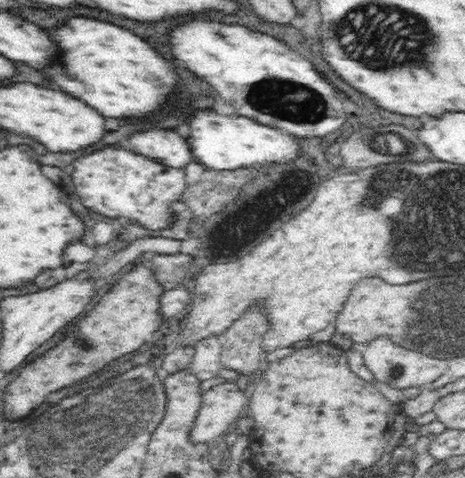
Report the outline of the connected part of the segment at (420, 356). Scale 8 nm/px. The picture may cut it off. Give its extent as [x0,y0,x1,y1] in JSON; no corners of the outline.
[361,337,449,389]

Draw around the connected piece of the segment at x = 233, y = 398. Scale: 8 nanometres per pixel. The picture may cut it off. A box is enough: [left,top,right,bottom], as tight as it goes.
[192,383,249,443]

